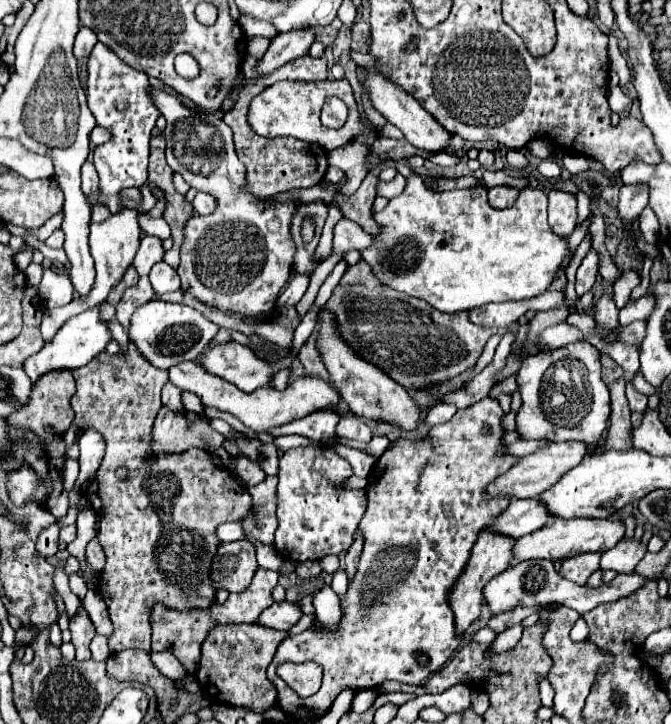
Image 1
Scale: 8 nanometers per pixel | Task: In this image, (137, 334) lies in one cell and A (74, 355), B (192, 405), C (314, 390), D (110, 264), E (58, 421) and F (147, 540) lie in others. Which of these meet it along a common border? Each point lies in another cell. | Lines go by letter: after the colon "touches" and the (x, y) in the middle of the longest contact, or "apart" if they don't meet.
A: apart
B: apart
C: touches (181, 363)
D: apart
E: apart
F: touches (146, 358)

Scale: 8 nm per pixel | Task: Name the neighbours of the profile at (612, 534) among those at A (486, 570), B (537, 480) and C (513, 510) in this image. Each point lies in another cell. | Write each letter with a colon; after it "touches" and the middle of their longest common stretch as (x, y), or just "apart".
A: touches (512, 550)
B: apart
C: touches (534, 530)

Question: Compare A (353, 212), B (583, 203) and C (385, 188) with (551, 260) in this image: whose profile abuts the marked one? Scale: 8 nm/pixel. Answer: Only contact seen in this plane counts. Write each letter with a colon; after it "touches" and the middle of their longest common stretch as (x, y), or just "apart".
A: touches (376, 223)
B: apart
C: touches (401, 190)

